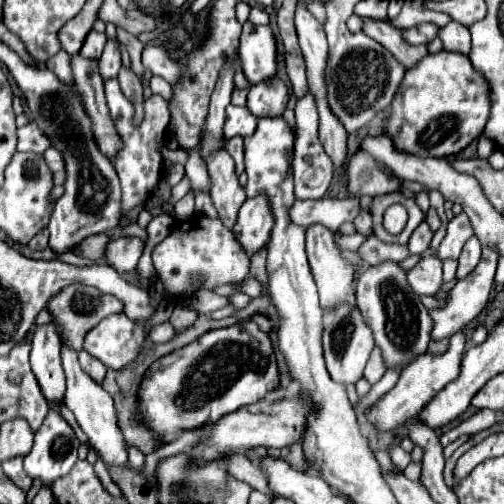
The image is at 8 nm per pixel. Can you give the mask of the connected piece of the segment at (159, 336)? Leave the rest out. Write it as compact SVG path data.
M164 322L164 324L156 324L148 330L148 338L154 342L154 344L160 344L160 342L168 342L170 338L174 336L174 328L170 322Z

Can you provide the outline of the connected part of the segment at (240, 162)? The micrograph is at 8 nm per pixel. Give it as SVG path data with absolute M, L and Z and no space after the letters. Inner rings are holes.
M242 136L230 138L230 140L226 140L224 148L236 162L236 174L242 174L244 172L244 138Z

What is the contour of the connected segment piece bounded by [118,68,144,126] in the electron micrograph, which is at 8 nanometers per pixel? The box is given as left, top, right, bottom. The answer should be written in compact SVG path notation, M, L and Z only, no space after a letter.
M122 68L120 74L118 74L118 82L120 82L120 88L124 92L124 96L136 106L136 126L140 124L142 120L142 100L144 100L144 94L142 94L142 84L140 80L136 78L136 74L128 68Z

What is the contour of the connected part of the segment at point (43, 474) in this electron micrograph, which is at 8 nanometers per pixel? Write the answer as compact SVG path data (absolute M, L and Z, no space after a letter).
M50 410L42 422L42 428L38 428L38 434L34 434L34 446L24 458L24 470L30 478L40 478L44 486L48 486L52 480L66 476L72 470L74 462L78 460L78 446L80 442L68 422L56 410Z

